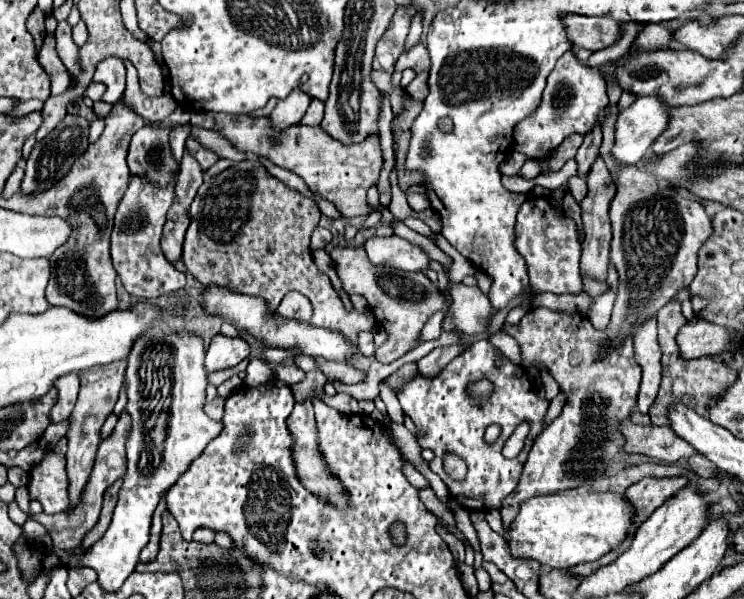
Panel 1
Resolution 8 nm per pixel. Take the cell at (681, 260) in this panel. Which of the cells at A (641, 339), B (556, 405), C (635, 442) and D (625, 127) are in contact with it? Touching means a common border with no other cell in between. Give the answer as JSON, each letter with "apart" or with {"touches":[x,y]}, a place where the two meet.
{"A":{"touches":[635,358]},"B":{"touches":[562,407]},"C":{"touches":[623,434]},"D":{"touches":[614,143]}}

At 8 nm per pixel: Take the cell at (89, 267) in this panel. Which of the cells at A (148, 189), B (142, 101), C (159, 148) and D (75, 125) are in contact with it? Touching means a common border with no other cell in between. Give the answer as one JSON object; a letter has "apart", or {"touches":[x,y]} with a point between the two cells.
{"A":{"touches":[120,197]},"B":{"touches":[133,111]},"C":{"touches":[128,149]},"D":{"touches":[58,181]}}

